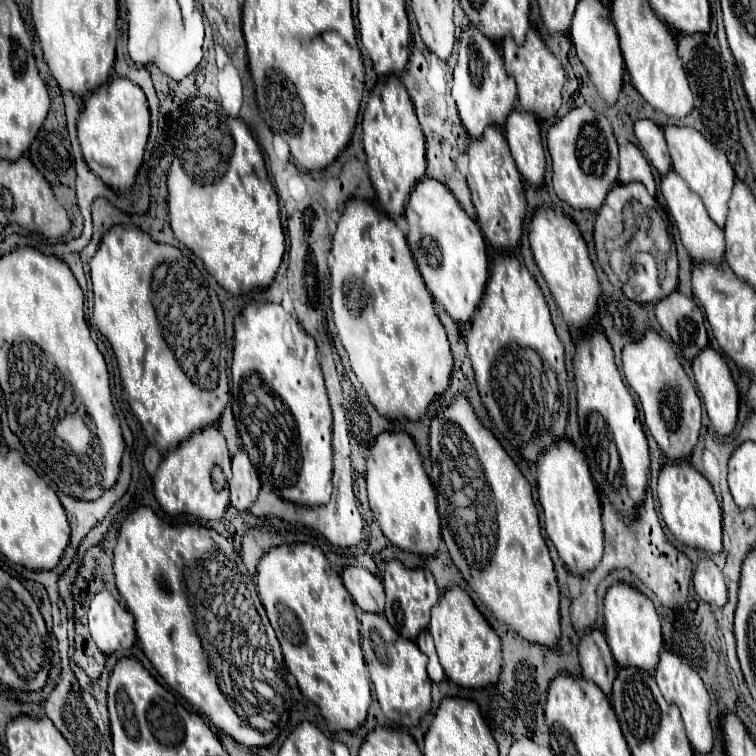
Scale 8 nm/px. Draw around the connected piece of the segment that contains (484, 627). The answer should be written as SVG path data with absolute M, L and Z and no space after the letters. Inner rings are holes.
M454 586L442 594L438 606L432 610L428 632L434 638L440 664L454 684L464 688L484 688L498 682L502 664L500 638L462 588Z

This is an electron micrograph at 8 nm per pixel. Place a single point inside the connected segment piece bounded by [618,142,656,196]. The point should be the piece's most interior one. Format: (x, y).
(634, 167)

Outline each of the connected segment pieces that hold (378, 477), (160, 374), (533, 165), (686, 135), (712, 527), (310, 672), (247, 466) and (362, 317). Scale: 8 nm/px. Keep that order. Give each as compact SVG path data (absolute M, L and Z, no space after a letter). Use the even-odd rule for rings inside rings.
M382 432L374 440L366 458L366 490L374 518L394 546L424 558L436 554L442 542L436 492L422 466L414 440L406 432Z
M114 226L106 232L98 252L90 260L90 278L94 290L94 322L112 344L128 404L150 444L164 453L176 448L192 432L214 424L226 404L220 404L214 392L192 384L166 346L152 308L150 284L152 272L156 272L152 266L158 268L158 274L180 274L180 288L184 288L184 294L190 298L190 306L204 308L204 322L210 322L214 310L210 310L210 294L206 294L206 286L202 286L202 272L178 248L152 242L150 236L136 226Z
M514 110L506 120L504 136L510 146L512 158L518 166L518 172L528 184L532 184L538 190L544 182L546 154L542 148L536 118L530 118L530 114L522 114L522 110Z
M666 126L664 128L664 136L668 142L668 150L672 156L672 168L674 172L678 172L686 184L696 190L706 206L708 216L718 224L724 226L726 216L728 216L728 200L732 194L732 186L736 182L734 170L728 164L728 158L722 150L718 150L714 144L710 144L702 134L698 134L698 130L694 128L680 128L680 126Z
M686 460L682 462L668 462L658 476L658 500L660 500L660 514L666 522L668 530L676 536L678 542L706 550L710 554L722 552L722 516L718 498L710 486L710 482L694 470Z
M290 544L276 546L260 558L256 586L280 640L284 662L298 680L302 694L318 706L330 732L356 732L368 716L372 696L360 650L356 606L342 578L330 568L320 548Z
M238 450L232 458L232 478L230 478L230 504L246 512L254 504L260 492L260 480L256 468L252 466L246 450Z
M348 200L332 238L332 316L352 372L362 382L370 404L380 416L388 420L420 420L434 398L442 396L450 384L452 352L446 332L436 316L430 292L422 284L422 276L414 266L406 236L398 230L394 220L378 212L372 204L364 200Z

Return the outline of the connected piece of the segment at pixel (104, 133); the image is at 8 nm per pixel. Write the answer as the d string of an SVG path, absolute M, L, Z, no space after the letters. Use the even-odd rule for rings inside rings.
M114 76L98 88L94 94L88 94L78 122L78 142L90 170L116 194L124 196L134 186L136 174L144 160L146 142L150 136L150 112L146 108L146 96L142 88L128 78Z

